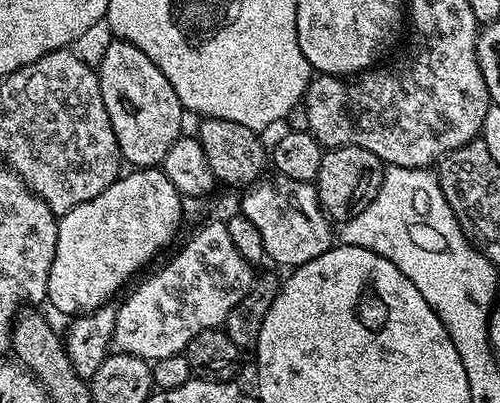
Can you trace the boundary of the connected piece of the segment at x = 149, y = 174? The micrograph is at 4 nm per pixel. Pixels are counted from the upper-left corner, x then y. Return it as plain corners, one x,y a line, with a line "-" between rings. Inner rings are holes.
134,169
123,174
104,193
76,205
58,221
58,240
56,257
48,273
46,299
60,314
74,317
79,313
95,311
97,307
107,306
110,299
141,267
146,267
170,242
182,223
182,203
184,196
168,181
161,169

